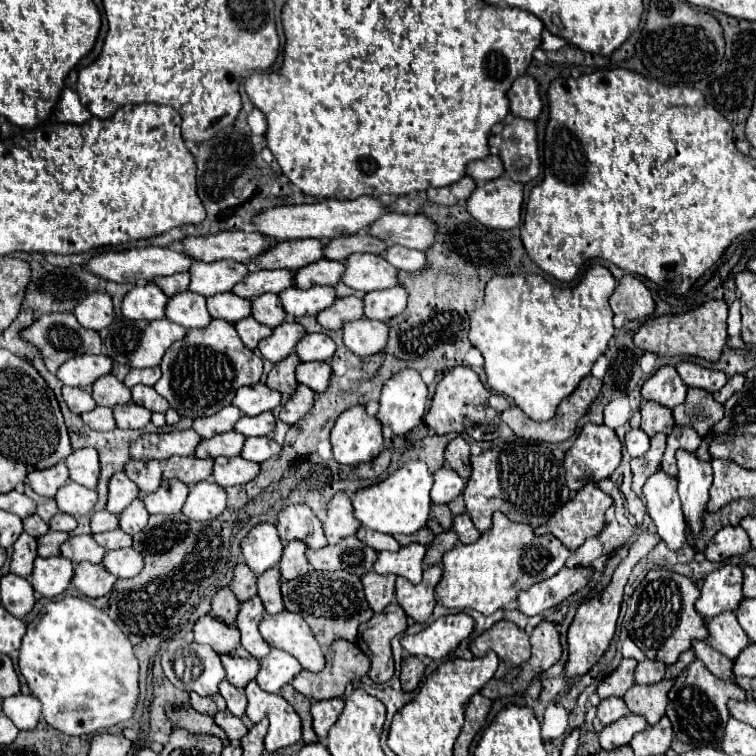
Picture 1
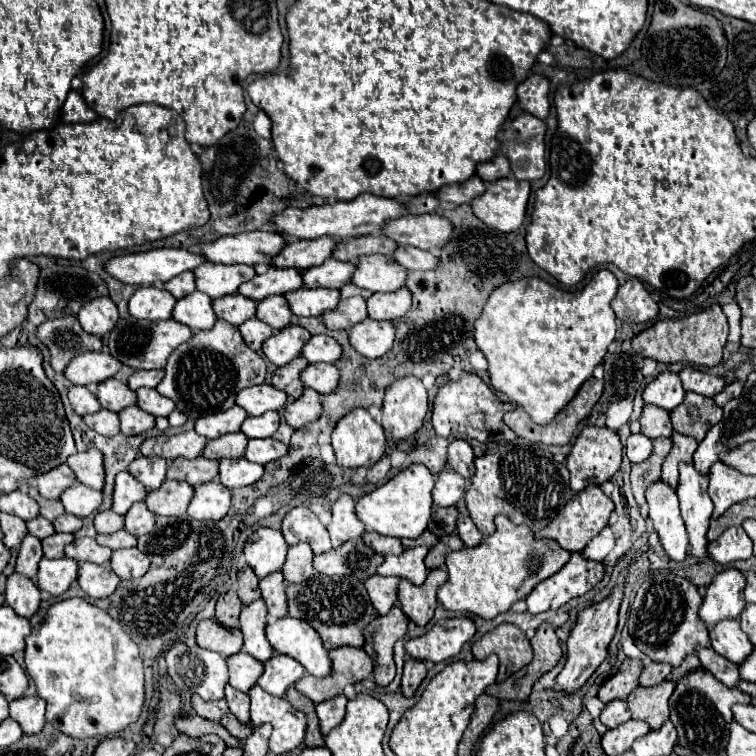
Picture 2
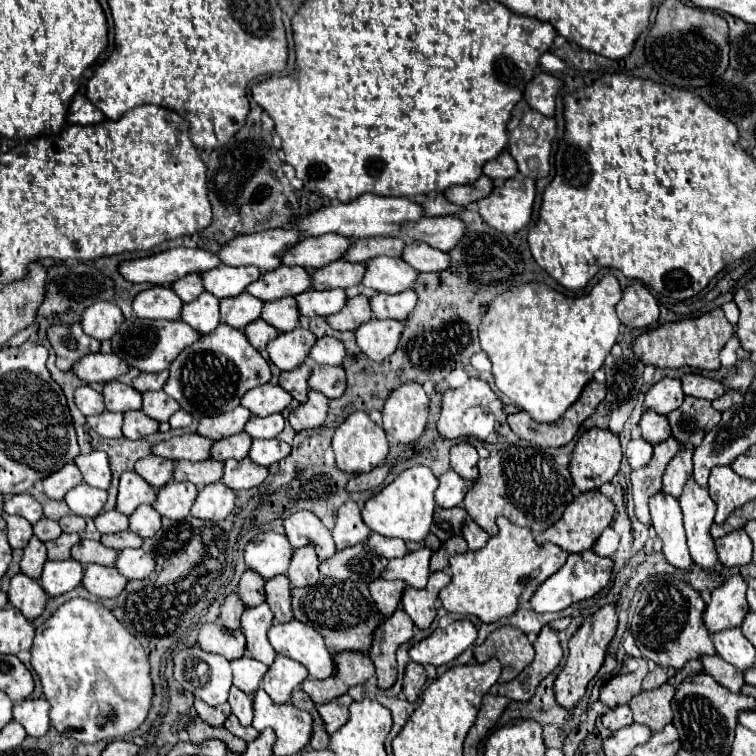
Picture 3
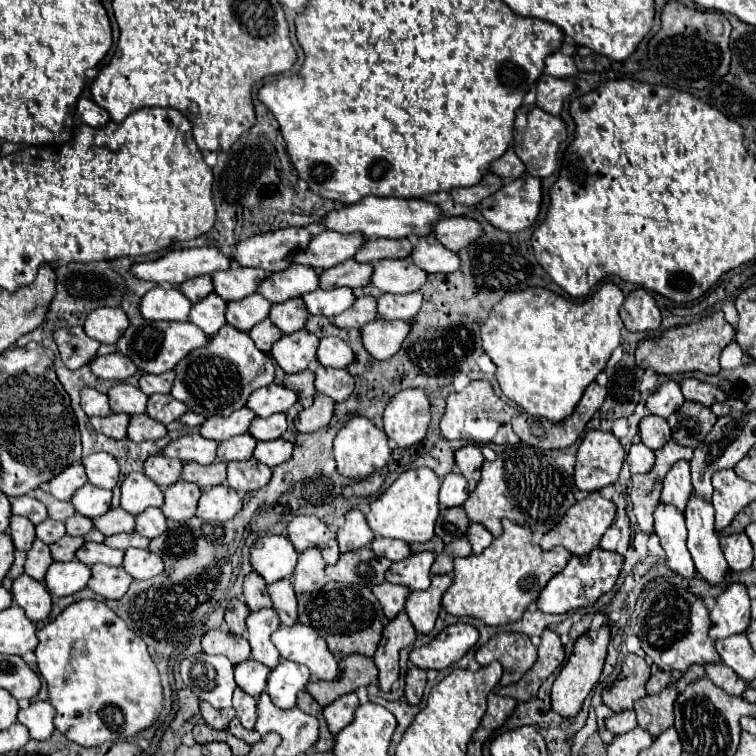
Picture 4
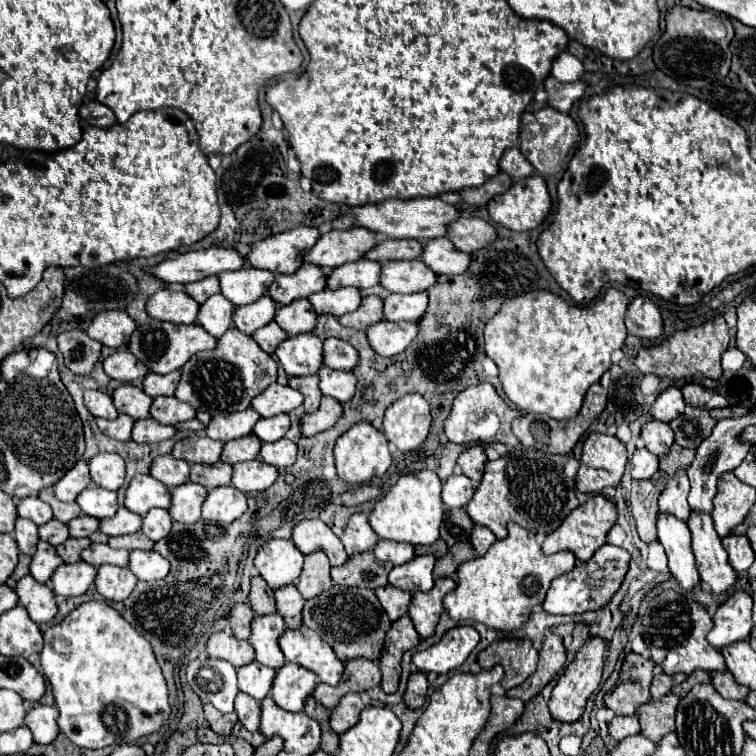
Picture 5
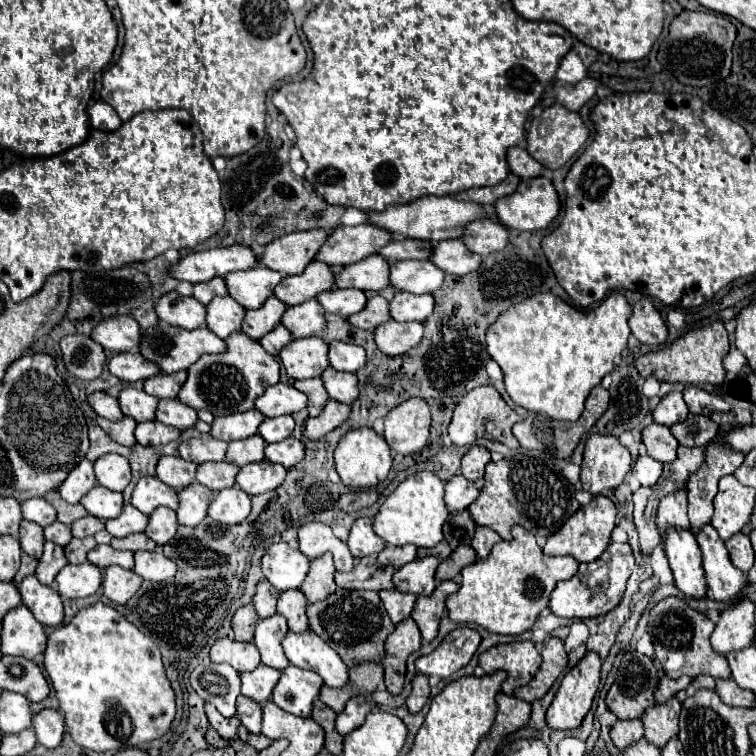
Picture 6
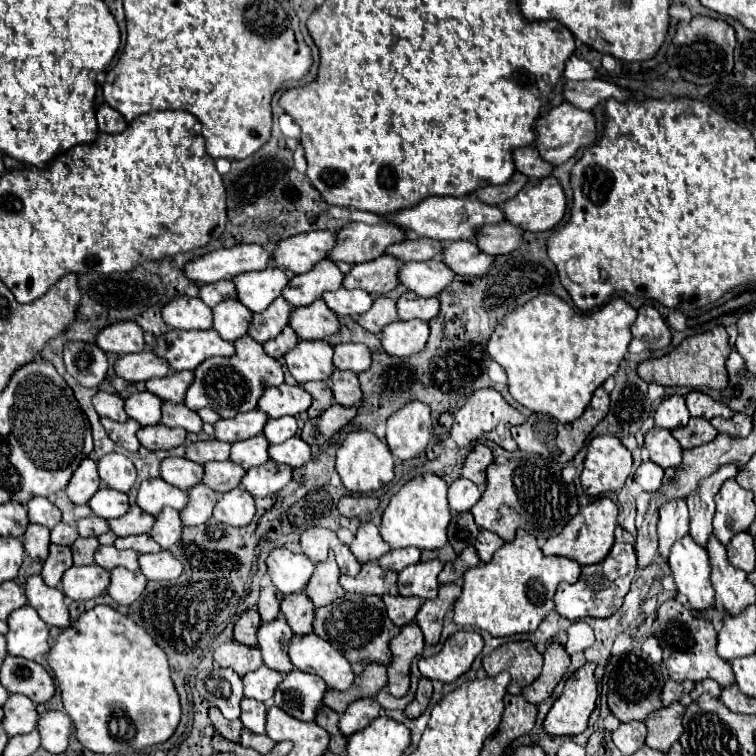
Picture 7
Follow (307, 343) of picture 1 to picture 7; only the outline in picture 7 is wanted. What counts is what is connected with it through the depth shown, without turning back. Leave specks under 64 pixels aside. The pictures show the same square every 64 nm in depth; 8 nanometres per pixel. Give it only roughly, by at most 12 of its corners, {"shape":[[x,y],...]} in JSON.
{"shape":[[364,344],[334,346],[334,366],[356,374],[370,368]]}

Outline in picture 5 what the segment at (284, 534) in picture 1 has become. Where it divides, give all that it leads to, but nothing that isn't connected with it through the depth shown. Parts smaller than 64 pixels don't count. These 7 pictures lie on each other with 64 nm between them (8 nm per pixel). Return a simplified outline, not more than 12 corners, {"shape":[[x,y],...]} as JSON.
{"shape":[[302,520],[292,542],[302,554],[326,552],[332,566],[350,556],[322,520]]}

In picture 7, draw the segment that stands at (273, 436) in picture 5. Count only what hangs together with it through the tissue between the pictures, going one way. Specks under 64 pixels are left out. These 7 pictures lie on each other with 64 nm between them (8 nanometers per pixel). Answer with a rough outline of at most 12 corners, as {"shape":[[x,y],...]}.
{"shape":[[294,416],[268,420],[264,436],[270,444],[290,440],[298,430]]}

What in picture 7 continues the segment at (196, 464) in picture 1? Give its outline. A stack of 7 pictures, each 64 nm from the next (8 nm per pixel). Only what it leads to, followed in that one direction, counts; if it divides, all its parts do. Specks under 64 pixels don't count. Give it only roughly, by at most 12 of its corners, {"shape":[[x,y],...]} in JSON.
{"shape":[[204,464],[204,484],[220,494],[240,486],[244,468]]}

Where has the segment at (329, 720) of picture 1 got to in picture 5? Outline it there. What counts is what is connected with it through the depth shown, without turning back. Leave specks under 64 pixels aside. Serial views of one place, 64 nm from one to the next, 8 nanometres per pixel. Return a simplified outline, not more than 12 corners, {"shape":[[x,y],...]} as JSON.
{"shape":[[346,694],[332,710],[336,734],[352,728],[364,710],[360,694]]}

